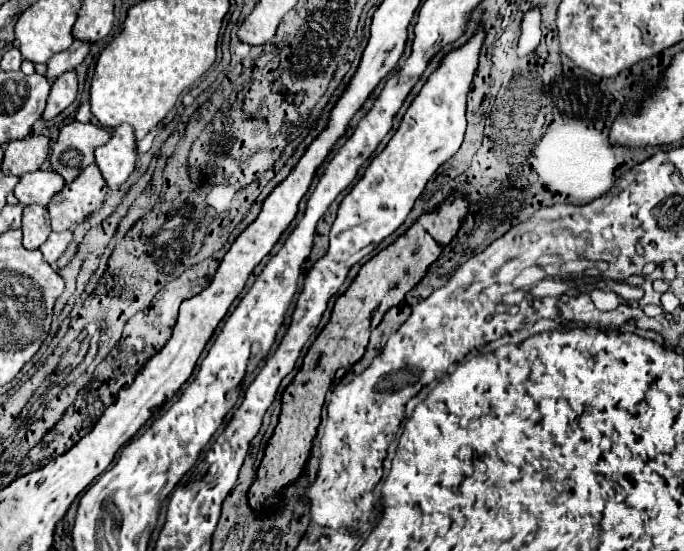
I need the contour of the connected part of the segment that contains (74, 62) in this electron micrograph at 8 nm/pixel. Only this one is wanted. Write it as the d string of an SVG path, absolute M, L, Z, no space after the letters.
M74 40L74 44L68 50L60 52L60 54L52 56L52 60L48 60L48 74L46 76L50 80L54 80L54 76L60 76L60 74L64 74L68 70L74 70L76 66L80 66L84 62L90 48L92 48L92 42Z

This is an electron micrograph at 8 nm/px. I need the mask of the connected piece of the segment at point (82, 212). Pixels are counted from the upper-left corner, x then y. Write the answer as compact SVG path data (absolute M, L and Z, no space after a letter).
M96 164L84 168L74 182L66 184L62 192L50 200L48 214L52 220L52 230L64 232L76 228L102 208L106 196L108 184L100 178L100 168L96 168Z

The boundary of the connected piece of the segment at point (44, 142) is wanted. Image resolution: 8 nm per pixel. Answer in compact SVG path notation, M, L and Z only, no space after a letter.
M28 136L24 140L10 140L4 150L2 172L12 176L24 176L26 172L40 170L48 160L52 140L48 136Z

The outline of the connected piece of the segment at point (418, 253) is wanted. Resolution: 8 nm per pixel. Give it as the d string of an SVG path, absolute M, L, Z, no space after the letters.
M452 196L442 208L420 216L418 222L408 228L394 244L370 258L362 266L350 288L336 300L330 322L310 346L300 372L282 394L280 422L268 442L264 460L258 468L258 478L248 492L248 500L254 510L266 510L270 506L276 506L282 488L286 488L300 476L310 456L316 428L320 424L320 412L326 392L338 382L336 372L340 368L350 370L364 356L372 330L380 324L386 310L402 302L406 292L410 292L424 278L428 266L440 256L442 242L450 242L458 232L466 210L468 202L460 196Z

